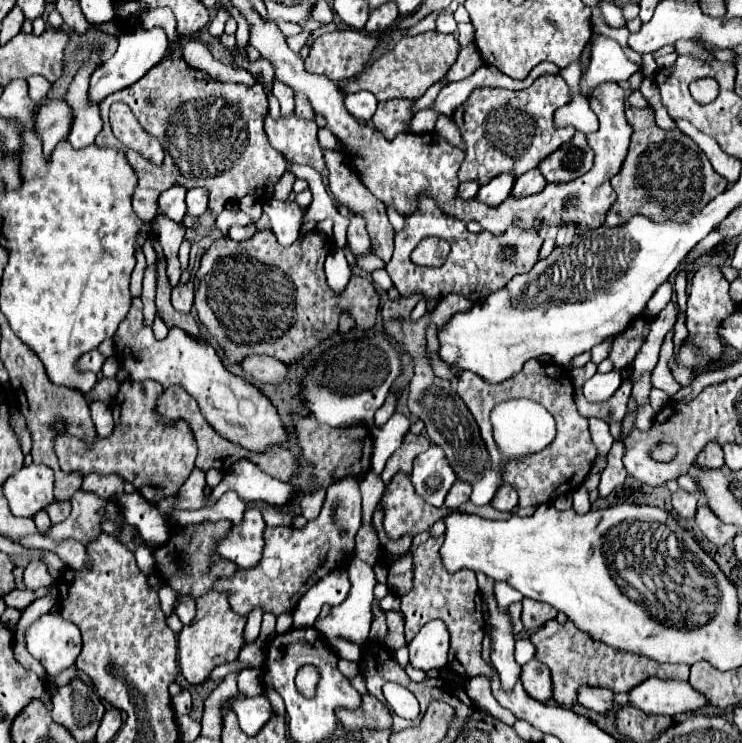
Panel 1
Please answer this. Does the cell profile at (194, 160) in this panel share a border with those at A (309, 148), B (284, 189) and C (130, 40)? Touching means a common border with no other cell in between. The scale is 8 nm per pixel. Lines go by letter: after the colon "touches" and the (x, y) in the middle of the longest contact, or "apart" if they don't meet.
A: touches (269, 139)
B: touches (277, 181)
C: touches (134, 82)

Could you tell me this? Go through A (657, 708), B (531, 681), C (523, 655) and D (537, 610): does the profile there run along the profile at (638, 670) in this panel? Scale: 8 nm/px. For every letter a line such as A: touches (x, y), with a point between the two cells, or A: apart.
A: touches (659, 678)
B: touches (550, 676)
C: touches (532, 645)
D: touches (541, 626)

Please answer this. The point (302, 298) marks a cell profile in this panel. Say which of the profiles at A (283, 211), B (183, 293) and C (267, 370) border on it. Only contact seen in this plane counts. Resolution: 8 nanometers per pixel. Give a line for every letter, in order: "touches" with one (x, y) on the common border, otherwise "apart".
A: touches (277, 239)
B: touches (194, 292)
C: touches (264, 355)

